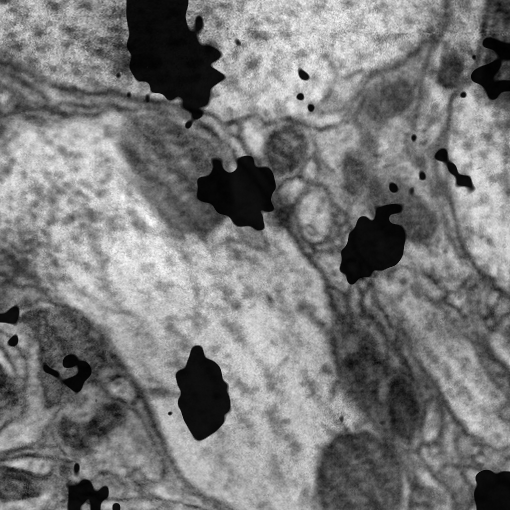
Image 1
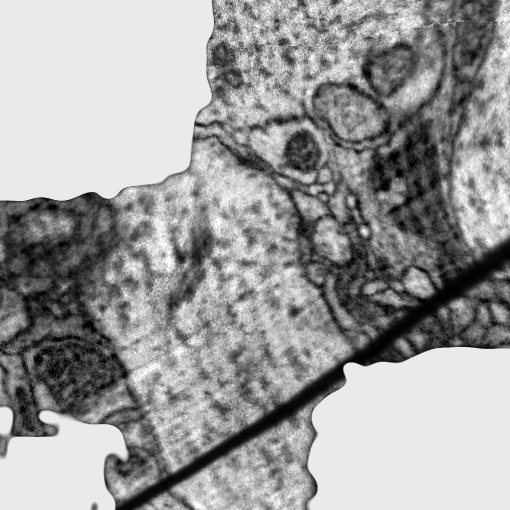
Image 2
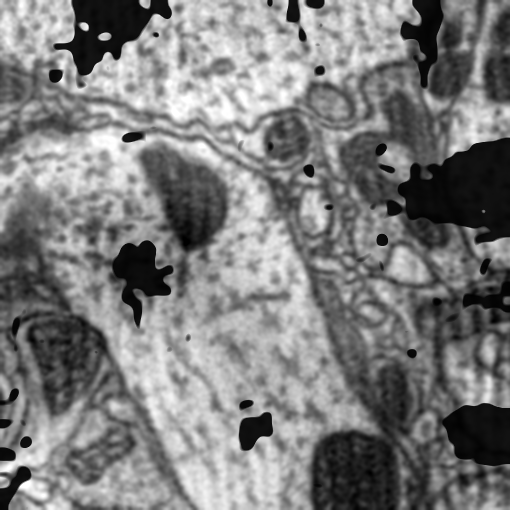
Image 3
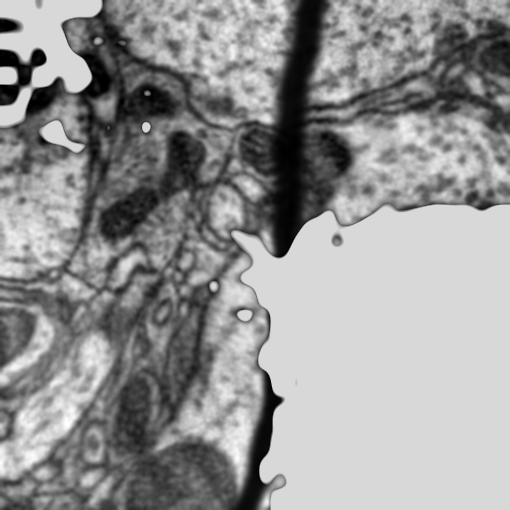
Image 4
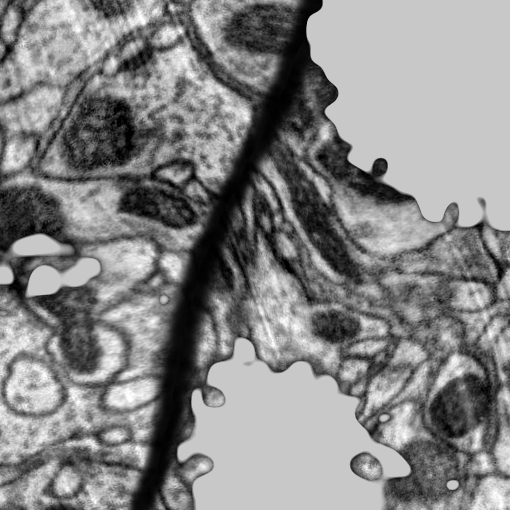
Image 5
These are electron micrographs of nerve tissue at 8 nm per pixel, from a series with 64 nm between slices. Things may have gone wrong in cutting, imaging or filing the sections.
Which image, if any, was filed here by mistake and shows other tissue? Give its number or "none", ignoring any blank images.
5

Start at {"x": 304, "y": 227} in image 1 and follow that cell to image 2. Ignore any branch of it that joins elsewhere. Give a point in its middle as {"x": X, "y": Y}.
{"x": 330, "y": 239}

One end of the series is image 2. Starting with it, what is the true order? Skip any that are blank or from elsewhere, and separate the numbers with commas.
2, 3, 4, 1

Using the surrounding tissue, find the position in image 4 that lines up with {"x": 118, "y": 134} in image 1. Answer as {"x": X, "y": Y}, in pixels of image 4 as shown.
{"x": 363, "y": 135}

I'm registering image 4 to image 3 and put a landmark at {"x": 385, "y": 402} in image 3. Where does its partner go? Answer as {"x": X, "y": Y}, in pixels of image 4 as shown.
{"x": 144, "y": 417}

